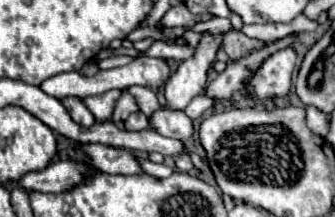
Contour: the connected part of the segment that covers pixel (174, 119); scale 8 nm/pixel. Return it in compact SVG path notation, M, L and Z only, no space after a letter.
M165 107L153 113L153 127L165 137L181 141L187 141L193 135L193 121L183 111L167 111Z

